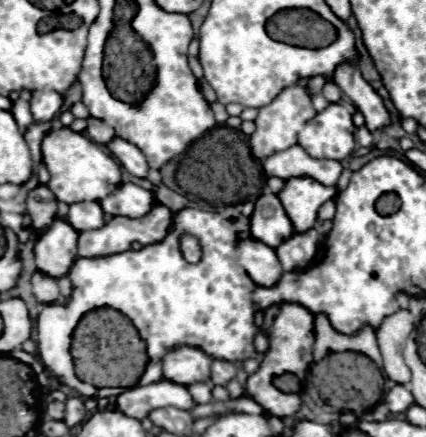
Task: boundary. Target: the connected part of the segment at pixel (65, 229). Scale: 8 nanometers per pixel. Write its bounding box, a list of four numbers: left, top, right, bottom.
[34,218,78,278]

